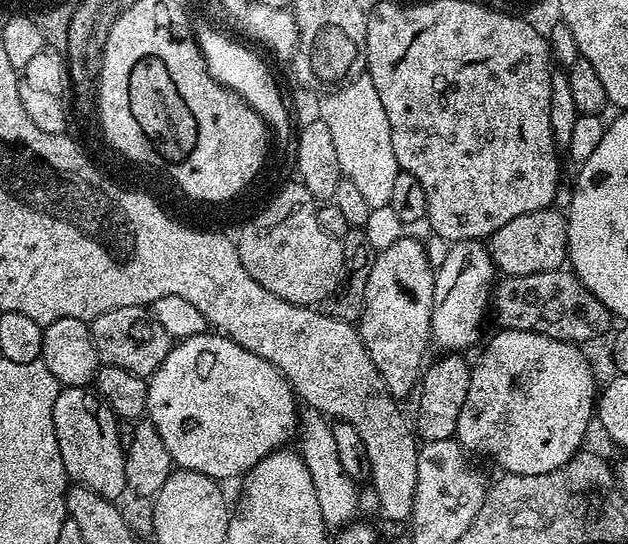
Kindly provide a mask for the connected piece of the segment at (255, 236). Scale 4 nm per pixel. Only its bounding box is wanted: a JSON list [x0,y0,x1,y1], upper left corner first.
[236,180,346,308]

